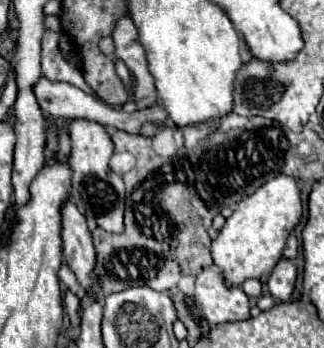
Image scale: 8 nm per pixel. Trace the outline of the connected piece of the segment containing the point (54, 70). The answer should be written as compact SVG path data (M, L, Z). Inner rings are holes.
M50 29L44 31L44 35L42 35L42 73L50 81L64 81L64 83L70 83L70 85L82 89L84 93L96 95L96 91L90 89L90 85L84 81L82 71L76 69L72 63L68 63L60 55L58 41L60 41L58 31L50 31Z

